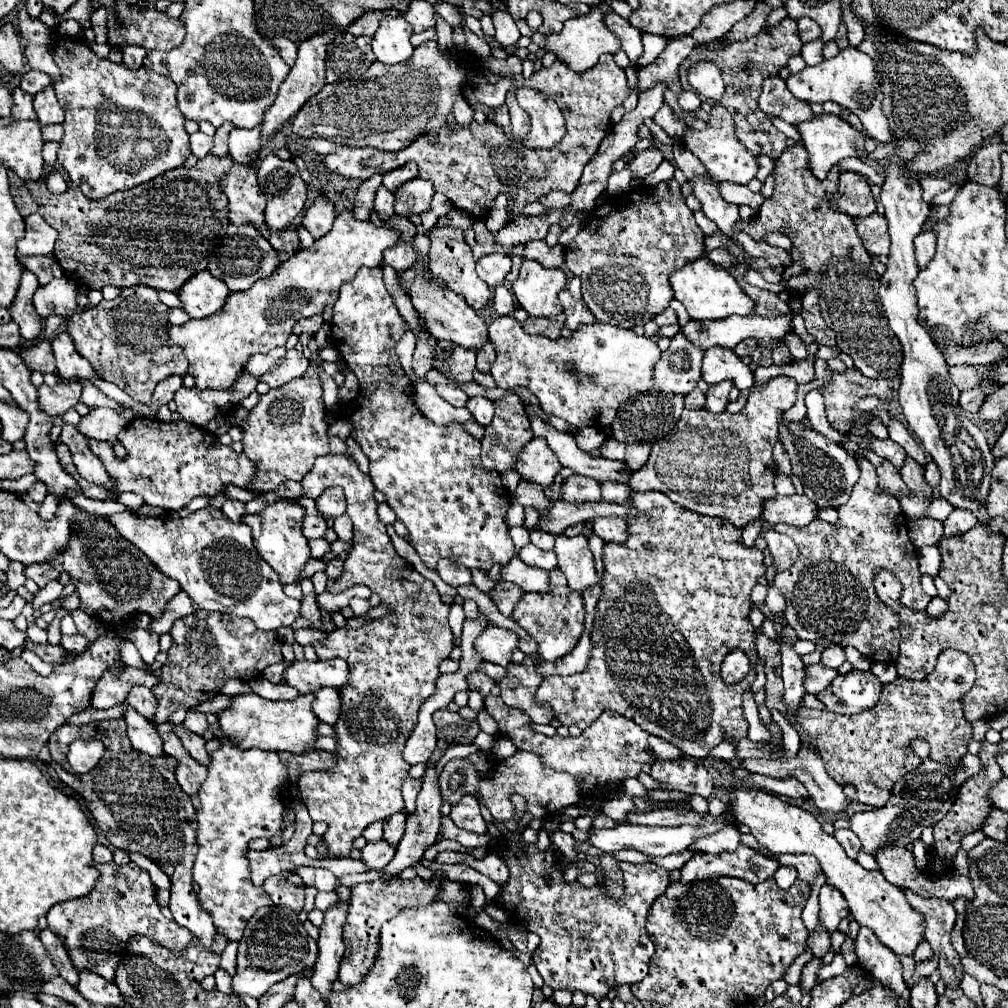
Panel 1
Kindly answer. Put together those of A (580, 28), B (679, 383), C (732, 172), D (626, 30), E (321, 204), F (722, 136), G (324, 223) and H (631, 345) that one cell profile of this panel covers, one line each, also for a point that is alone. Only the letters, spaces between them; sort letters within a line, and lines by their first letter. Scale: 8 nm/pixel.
A
B
C F
D
E G
H

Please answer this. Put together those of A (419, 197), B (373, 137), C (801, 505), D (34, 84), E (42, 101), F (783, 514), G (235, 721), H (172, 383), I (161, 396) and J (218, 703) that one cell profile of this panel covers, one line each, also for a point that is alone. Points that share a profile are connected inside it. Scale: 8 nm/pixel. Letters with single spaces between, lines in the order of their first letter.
A
B
C F
D
E
G
H I
J

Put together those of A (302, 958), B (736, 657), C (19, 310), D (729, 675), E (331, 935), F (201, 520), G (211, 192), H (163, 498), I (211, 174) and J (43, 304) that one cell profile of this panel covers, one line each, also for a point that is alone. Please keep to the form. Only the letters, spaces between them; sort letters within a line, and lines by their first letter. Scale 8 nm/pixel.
A
B D
C
E
F
G I
H
J

